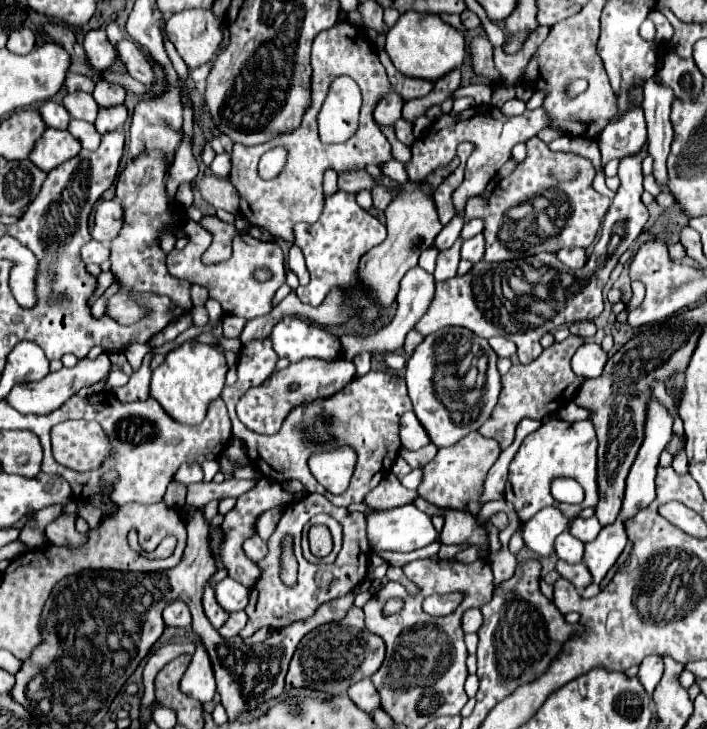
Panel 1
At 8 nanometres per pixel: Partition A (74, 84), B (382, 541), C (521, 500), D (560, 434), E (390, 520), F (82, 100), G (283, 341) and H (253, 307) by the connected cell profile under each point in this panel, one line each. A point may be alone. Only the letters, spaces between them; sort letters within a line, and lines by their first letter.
A
B E
C D
F
G
H

